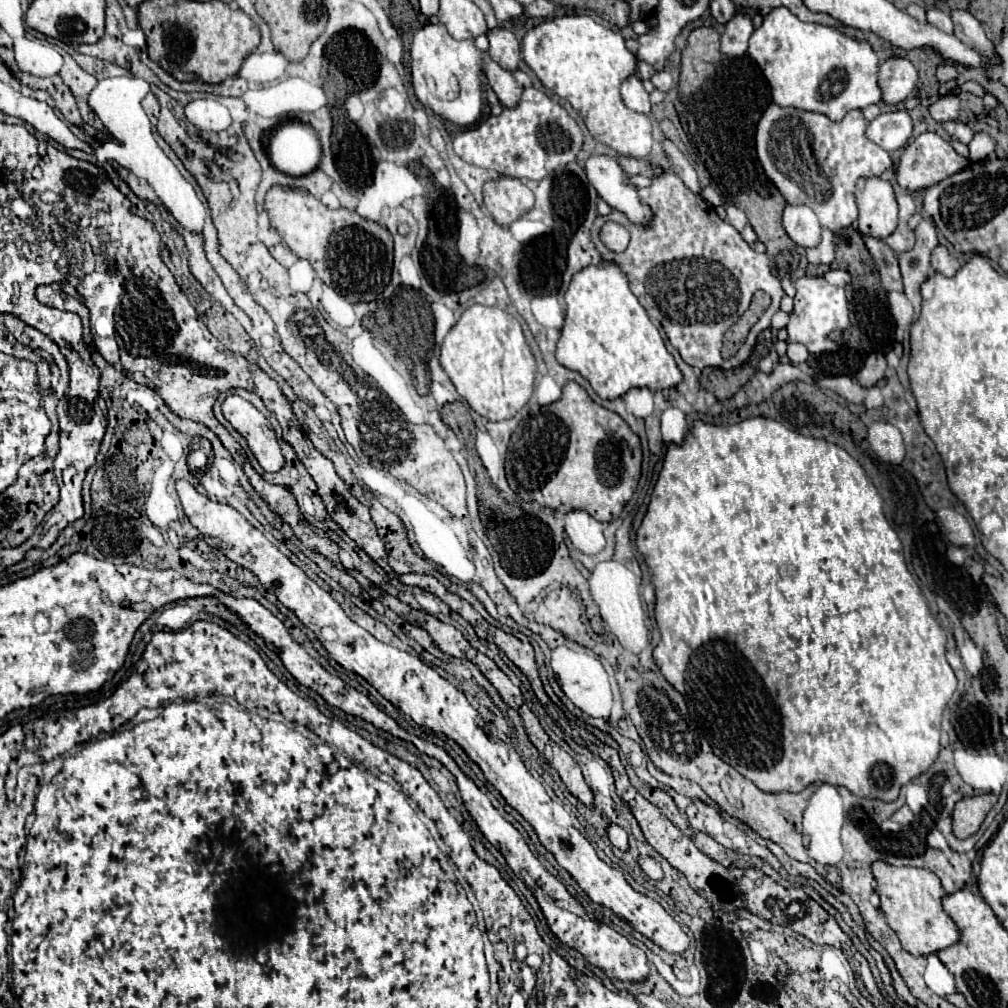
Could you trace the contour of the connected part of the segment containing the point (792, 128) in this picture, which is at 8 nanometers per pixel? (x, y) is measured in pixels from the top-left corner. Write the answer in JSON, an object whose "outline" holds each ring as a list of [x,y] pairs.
{"outline":[[[770,104],[756,128],[756,154],[766,176],[774,182],[774,186],[780,190],[780,194],[786,198],[788,204],[810,206],[818,216],[820,224],[836,232],[840,228],[850,226],[858,218],[858,210],[854,202],[856,180],[880,176],[886,168],[892,166],[888,152],[876,146],[874,142],[870,142],[864,130],[866,130],[866,120],[860,110],[850,110],[840,122],[832,122],[824,114],[816,114],[816,112],[808,114],[796,108],[780,108],[778,104]]]}

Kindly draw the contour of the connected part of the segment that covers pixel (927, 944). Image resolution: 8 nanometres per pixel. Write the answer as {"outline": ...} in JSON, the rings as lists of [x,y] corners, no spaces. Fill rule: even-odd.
{"outline":[[[874,862],[872,872],[878,884],[876,890],[880,896],[880,908],[888,920],[888,926],[898,934],[906,952],[912,956],[930,956],[960,942],[960,930],[956,922],[942,908],[946,890],[942,890],[942,882],[938,882],[934,872],[910,866],[896,868],[886,862]]]}

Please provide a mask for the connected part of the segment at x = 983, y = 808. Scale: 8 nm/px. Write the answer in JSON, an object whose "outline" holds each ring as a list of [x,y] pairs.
{"outline":[[[990,794],[972,796],[972,798],[966,796],[966,798],[958,800],[956,808],[954,808],[954,818],[952,818],[954,836],[964,840],[964,838],[976,834],[992,806],[994,806],[994,802],[992,802]]]}

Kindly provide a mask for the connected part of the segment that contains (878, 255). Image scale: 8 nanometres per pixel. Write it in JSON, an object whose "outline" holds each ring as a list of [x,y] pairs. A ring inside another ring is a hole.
{"outline":[[[866,236],[864,242],[866,242],[876,266],[878,266],[884,290],[886,292],[902,292],[904,290],[902,274],[900,274],[900,268],[898,268],[896,254],[890,250],[890,246],[884,244],[884,240],[878,240],[878,238],[872,238],[872,236]]]}

